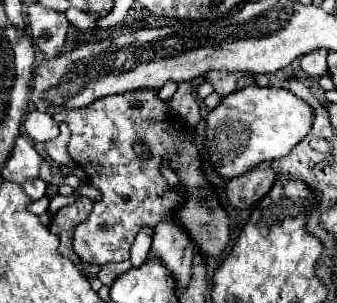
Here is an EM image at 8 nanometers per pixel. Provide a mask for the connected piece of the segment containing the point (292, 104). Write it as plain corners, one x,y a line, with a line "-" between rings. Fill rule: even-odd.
246,86
242,90
232,92
230,96
222,98
220,104
206,116
206,136
204,136
204,148
208,150
210,164
214,170
224,178
232,180
238,176
244,176
246,172
254,170
256,166
264,162
272,162
276,158
282,158
292,152
292,148
310,132
314,120
312,108
290,94
284,88
260,88
260,86

